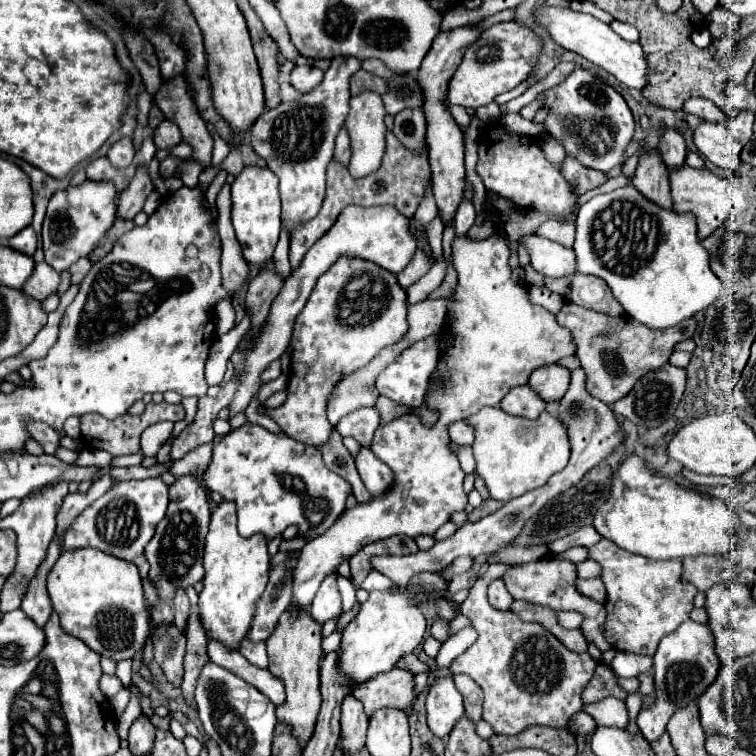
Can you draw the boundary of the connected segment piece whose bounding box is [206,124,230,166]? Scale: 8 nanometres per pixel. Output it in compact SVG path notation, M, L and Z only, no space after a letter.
M206 124L207 129L214 139L214 148L212 152L212 166L220 166L227 155L230 153L230 148L227 142L222 140L216 132L213 125Z

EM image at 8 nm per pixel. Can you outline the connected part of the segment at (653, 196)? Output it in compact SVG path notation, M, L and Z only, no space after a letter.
M647 149L639 159L633 185L641 195L659 207L673 209L670 193L669 172L657 149Z

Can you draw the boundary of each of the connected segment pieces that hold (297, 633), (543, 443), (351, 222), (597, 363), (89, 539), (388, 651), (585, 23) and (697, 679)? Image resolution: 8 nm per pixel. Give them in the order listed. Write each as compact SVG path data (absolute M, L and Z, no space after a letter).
M309 609L285 611L285 615L281 615L275 627L275 633L267 641L269 671L283 679L287 691L287 701L281 707L277 707L277 719L293 727L293 735L299 739L301 747L305 747L309 737L313 735L315 719L321 707L319 693L319 663L323 659L321 629L323 629L321 623L313 623L313 619L309 619Z
M485 407L467 419L475 427L473 455L477 473L485 481L491 499L511 501L549 481L549 477L565 469L569 461L569 437L565 425L547 411L537 419L513 417L501 407Z
M357 205L345 207L345 211L341 211L341 215L337 217L337 223L307 251L299 269L291 277L285 279L281 293L275 297L269 317L267 317L267 327L261 331L255 349L249 351L245 357L245 375L241 379L235 399L229 405L231 417L235 413L243 411L249 405L249 401L253 399L255 391L259 389L261 371L271 361L279 359L285 353L289 339L291 339L291 331L293 331L293 321L299 315L299 311L305 307L305 303L315 287L315 281L319 279L319 275L323 271L327 271L329 265L333 265L339 257L367 259L367 261L373 261L379 267L391 271L393 275L397 275L409 265L413 255L415 255L415 241L409 233L409 219L405 219L405 215L401 215L395 207L357 207Z
M565 303L555 313L555 319L561 327L571 331L577 357L587 373L587 391L607 405L625 397L639 377L665 365L673 353L673 345L691 337L695 331L695 319L685 319L669 329L649 329L629 315L609 317L573 303Z
M159 477L117 483L113 491L107 491L101 499L97 499L95 503L91 503L87 509L83 509L77 515L77 519L69 525L69 529L63 535L61 551L93 547L113 557L135 563L139 567L139 575L147 577L149 563L145 563L143 549L153 537L157 523L165 517L167 503L169 503L167 493L169 493L169 487Z
M393 583L393 587L387 589L387 591L371 591L369 599L365 603L361 603L359 613L345 627L343 639L341 639L339 667L341 667L343 675L347 677L349 693L351 693L351 687L355 683L367 681L373 675L377 675L379 671L393 669L399 657L403 657L405 653L411 653L423 641L427 621L421 613L419 603L413 599L417 595L425 595L433 601L437 601L437 599L455 599L447 589L445 591L433 591L433 589L419 587L419 589L411 591L409 585L401 587L401 585Z
M543 5L533 13L535 21L547 29L547 33L551 35L553 43L573 51L581 57L585 57L587 61L599 65L601 69L609 71L611 75L615 75L623 85L627 87L635 87L635 89L643 89L647 85L647 61L643 57L643 49L639 43L631 43L621 39L607 23L595 19L593 15L585 15L585 13L577 13L571 11L569 7L549 7Z
M687 619L685 623L681 623L681 627L677 627L677 631L673 631L673 635L667 635L665 639L661 639L657 653L653 657L655 659L655 697L657 699L649 709L639 711L639 715L637 715L637 727L649 743L653 743L655 739L659 739L663 735L665 725L671 719L673 711L677 711L677 707L685 707L691 701L697 701L701 697L701 693L717 677L721 663L719 663L719 657L715 655L713 643L715 643L715 639L713 639L711 629L693 619Z

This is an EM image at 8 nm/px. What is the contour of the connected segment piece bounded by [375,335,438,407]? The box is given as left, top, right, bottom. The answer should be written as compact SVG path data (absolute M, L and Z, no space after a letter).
M429 335L421 341L417 341L415 345L411 345L409 349L405 349L401 353L401 357L397 357L397 361L393 361L387 369L381 371L381 375L377 377L377 391L379 395L385 395L401 405L411 405L411 407L419 407L423 403L425 397L425 389L427 389L427 379L433 371L433 367L437 367L437 343L436 335Z

